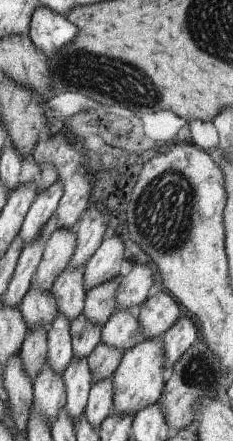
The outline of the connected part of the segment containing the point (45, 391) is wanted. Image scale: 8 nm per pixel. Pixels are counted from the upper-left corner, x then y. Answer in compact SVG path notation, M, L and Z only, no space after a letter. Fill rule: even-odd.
M48 362L33 381L34 410L52 425L62 406L66 404L66 384L62 374L56 374Z

